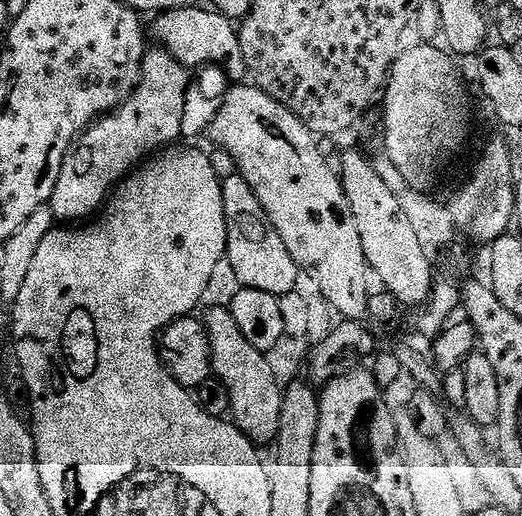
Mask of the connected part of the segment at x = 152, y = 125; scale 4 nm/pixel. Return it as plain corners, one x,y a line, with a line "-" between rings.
148,51
144,55
143,73
139,76
139,85
135,88
135,93
115,111
99,117
95,123
89,125
69,146
61,166
61,178
57,178
57,186
53,190
49,205
49,212
59,219
56,221
83,222
94,217
124,177
134,172
152,154
178,141
175,139
183,132
183,115
186,112
188,115
189,112
189,72
167,51
156,51

